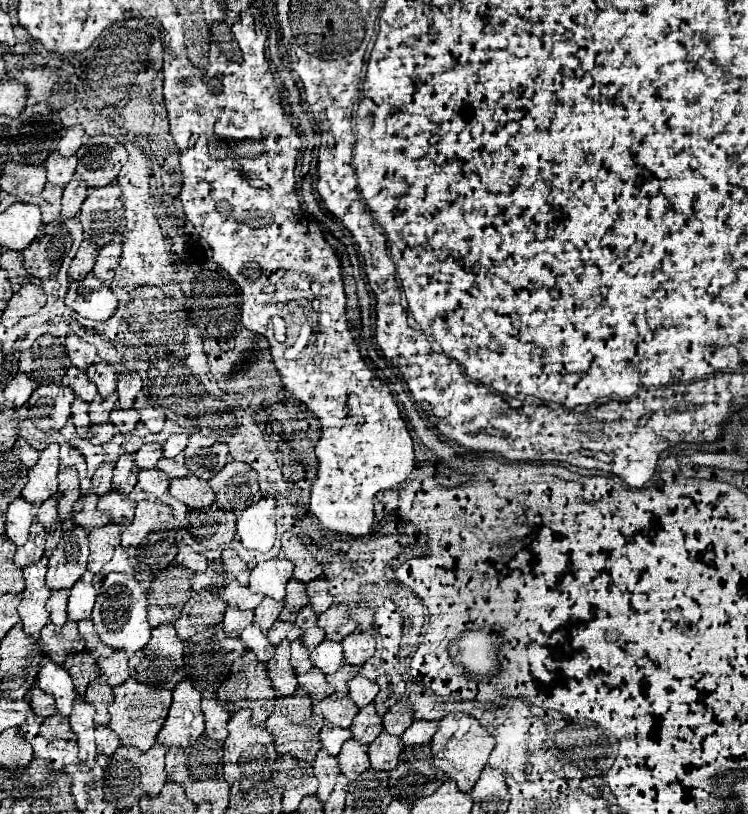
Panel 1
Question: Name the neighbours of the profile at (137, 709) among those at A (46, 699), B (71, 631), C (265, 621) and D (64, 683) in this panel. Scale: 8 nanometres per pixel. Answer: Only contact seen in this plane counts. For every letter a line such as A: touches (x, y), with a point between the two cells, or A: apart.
A: apart
B: apart
C: apart
D: apart

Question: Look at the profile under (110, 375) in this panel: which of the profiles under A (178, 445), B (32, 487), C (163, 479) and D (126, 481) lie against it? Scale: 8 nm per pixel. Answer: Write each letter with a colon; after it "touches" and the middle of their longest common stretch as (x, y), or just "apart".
A: apart
B: apart
C: apart
D: apart

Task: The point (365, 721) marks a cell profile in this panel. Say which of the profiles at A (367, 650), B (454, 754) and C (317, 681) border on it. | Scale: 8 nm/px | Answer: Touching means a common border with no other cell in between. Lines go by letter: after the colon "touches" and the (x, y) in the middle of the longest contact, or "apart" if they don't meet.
A: apart
B: apart
C: apart

